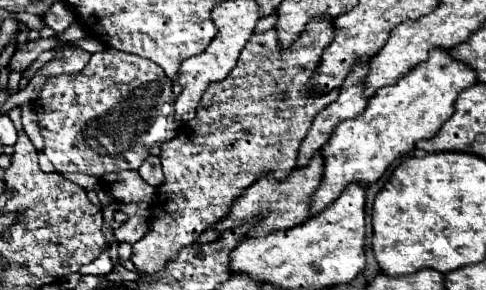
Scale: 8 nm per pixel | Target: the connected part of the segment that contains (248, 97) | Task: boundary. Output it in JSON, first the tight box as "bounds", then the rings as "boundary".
{"bounds":[132,16,338,274],"boundary":[[[322,16],[320,20],[310,20],[290,48],[280,48],[276,28],[266,32],[254,32],[248,44],[242,48],[236,68],[220,82],[212,82],[204,92],[196,118],[188,120],[178,134],[160,146],[160,162],[164,170],[164,184],[158,188],[156,204],[152,206],[150,230],[142,240],[132,246],[132,262],[138,270],[146,274],[156,274],[164,270],[164,262],[174,260],[176,252],[196,242],[198,234],[212,228],[218,220],[228,214],[228,208],[240,198],[240,192],[254,184],[264,174],[274,174],[276,178],[286,176],[298,160],[300,142],[306,136],[316,114],[338,98],[338,88],[326,94],[314,94],[310,80],[316,74],[324,48],[334,38],[334,18]]]}

